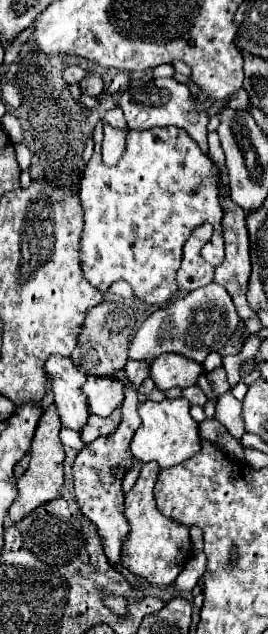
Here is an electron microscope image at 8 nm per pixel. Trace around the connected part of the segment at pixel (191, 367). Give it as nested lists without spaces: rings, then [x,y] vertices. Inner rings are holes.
[[[176,353],[160,355],[152,361],[152,379],[160,391],[172,387],[192,387],[198,377],[204,373],[202,363],[196,363],[188,357],[180,357]]]

